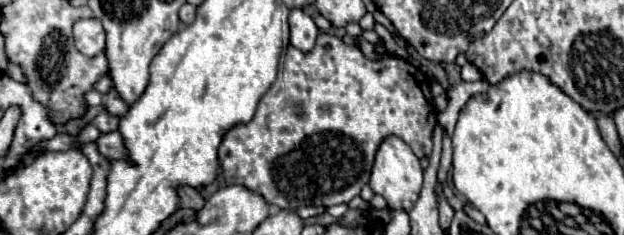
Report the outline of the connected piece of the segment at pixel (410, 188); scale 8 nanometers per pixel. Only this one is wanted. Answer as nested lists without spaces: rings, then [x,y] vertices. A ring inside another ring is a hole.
[[[388,136],[382,140],[382,144],[376,152],[374,166],[372,166],[370,188],[376,194],[382,194],[390,208],[410,210],[414,206],[414,202],[418,200],[420,188],[422,188],[422,166],[420,166],[420,160],[416,158],[416,154],[410,150],[410,146],[404,140],[400,140],[398,136]]]

